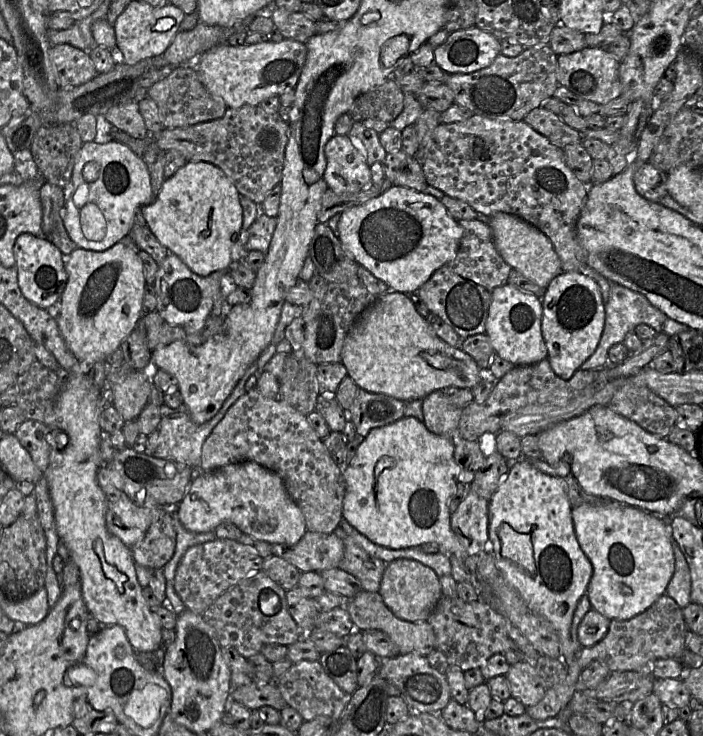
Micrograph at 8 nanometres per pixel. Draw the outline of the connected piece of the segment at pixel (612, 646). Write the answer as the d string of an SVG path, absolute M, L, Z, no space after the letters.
M661 595L648 609L629 620L612 620L608 632L598 643L591 647L583 647L579 653L578 664L581 669L591 662L600 661L607 665L611 672L635 671L652 676L654 662L658 659L679 660L686 650L686 624L682 608L668 595Z

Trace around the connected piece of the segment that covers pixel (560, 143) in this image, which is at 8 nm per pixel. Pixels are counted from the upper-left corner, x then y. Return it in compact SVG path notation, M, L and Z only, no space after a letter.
M543 107L531 110L523 121L559 149L563 149L570 144L579 143L582 140L581 133L568 126L557 115Z

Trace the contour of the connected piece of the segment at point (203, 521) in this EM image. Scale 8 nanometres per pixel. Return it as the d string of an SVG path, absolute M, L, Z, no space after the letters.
M237 462L211 471L195 472L190 487L175 508L176 519L191 532L214 532L223 522L234 524L239 530L254 539L270 544L296 544L308 531L305 518L288 494L282 479L275 473L255 462Z

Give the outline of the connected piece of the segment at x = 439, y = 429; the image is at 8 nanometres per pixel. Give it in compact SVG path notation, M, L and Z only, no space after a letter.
M435 391L422 399L423 423L439 436L448 437L459 427L461 409L454 406L442 391Z

